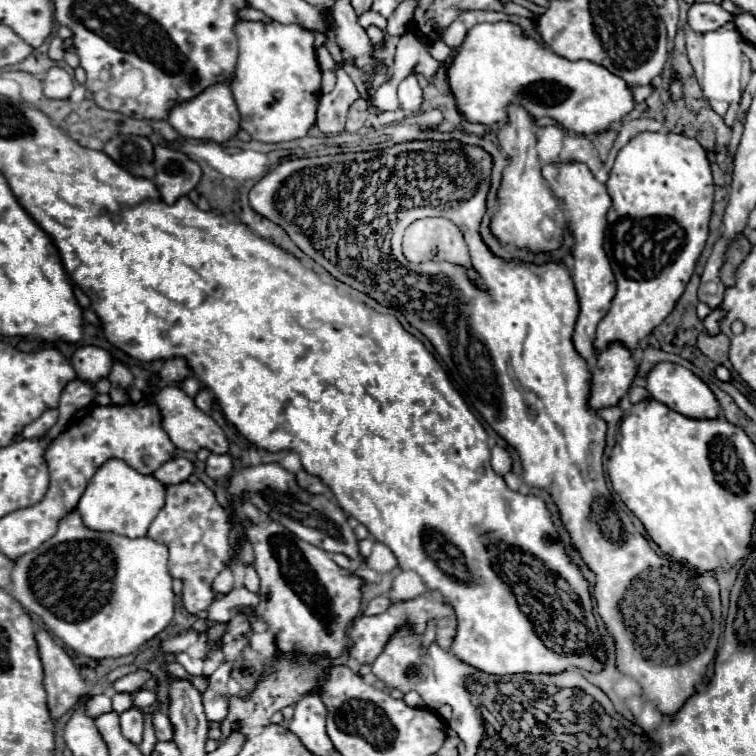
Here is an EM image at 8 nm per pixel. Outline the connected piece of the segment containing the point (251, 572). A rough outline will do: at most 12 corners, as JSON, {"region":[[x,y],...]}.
{"region":[[246,564],[244,586],[250,592],[258,592],[258,574]]}

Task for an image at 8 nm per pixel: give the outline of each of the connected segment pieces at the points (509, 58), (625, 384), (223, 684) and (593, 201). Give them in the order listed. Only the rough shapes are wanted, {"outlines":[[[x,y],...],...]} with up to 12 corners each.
{"outlines":[[[516,22],[468,30],[446,68],[466,122],[522,106],[588,136],[634,108],[620,76]],[[622,344],[604,348],[592,368],[590,408],[616,406],[636,376]],[[220,664],[202,692],[210,722],[228,716],[230,664]],[[544,164],[574,228],[574,348],[590,360],[616,282],[602,248],[610,196],[586,164]]]}

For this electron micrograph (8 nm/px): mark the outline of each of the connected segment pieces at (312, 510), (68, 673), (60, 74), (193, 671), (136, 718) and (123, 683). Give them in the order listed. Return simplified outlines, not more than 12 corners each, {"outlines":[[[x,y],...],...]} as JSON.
{"outlines":[[[280,464],[230,476],[228,492],[300,540],[366,562],[344,510]],[[48,630],[36,632],[44,688],[54,720],[80,696],[103,692],[78,674]],[[64,68],[46,72],[44,94],[68,98],[74,80]],[[180,652],[178,662],[190,676],[204,676],[204,660]],[[132,706],[120,714],[120,726],[130,742],[142,742],[142,710]],[[136,670],[114,682],[116,692],[138,692],[152,676]]]}

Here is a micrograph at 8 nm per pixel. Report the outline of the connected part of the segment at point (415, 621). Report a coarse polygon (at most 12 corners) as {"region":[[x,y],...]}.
{"region":[[414,598],[378,616],[356,618],[350,658],[372,664],[388,638],[438,620],[436,642],[450,648],[454,614],[444,602]]}

